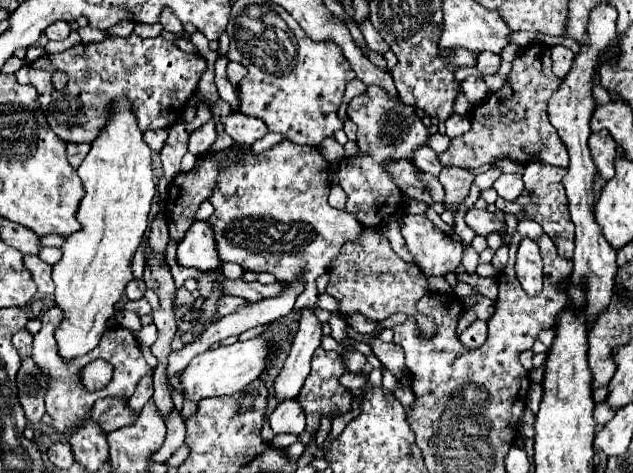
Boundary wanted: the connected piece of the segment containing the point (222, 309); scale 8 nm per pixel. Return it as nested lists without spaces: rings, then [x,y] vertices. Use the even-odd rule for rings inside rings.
[[[225,295],[225,297],[217,303],[217,315],[229,315],[229,313],[235,313],[235,309],[241,307],[241,305],[249,305],[249,301],[245,301],[243,297]]]

